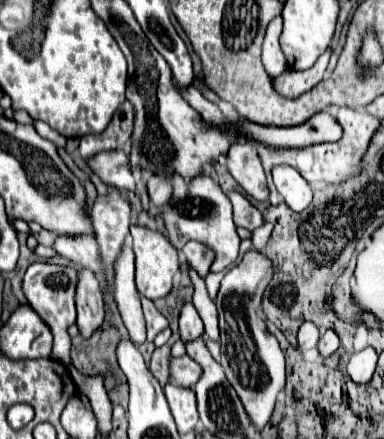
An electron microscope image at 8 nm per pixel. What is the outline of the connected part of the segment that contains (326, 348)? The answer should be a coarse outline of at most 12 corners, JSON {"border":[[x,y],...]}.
{"border":[[332,329],[320,337],[318,351],[322,357],[330,357],[340,341]]}

